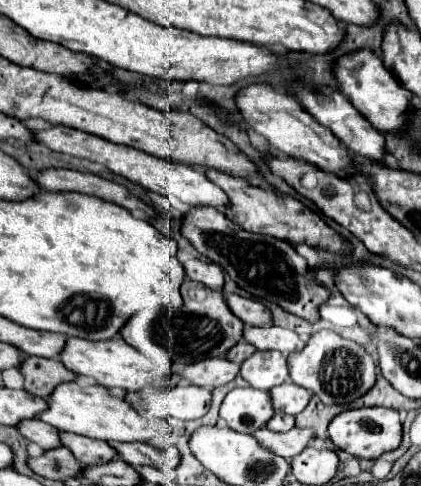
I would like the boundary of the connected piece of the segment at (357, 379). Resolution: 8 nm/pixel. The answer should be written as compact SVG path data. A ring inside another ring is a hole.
M321 330L313 334L301 352L289 354L287 364L291 372L291 382L307 388L315 396L319 396L321 402L327 406L351 404L353 400L361 398L375 386L379 374L375 360L367 354L367 350L361 344L341 338L331 330ZM321 366L323 366L323 376L319 376Z

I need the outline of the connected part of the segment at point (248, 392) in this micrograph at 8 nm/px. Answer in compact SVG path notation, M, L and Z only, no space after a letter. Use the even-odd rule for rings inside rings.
M235 388L221 404L221 418L227 422L227 426L245 434L265 428L273 414L275 410L269 392L255 388Z

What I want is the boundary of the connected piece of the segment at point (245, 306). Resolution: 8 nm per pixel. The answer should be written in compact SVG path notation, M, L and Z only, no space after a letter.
M225 294L225 300L229 308L245 322L245 326L269 326L273 322L269 308L257 300L243 298L237 294Z

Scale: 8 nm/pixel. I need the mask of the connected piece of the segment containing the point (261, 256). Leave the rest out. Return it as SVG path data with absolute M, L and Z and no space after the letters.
M211 206L193 208L185 216L181 232L201 256L219 264L243 290L255 294L255 298L273 302L307 322L319 320L319 308L329 300L329 290L317 280L305 280L309 264L287 240L247 232Z

